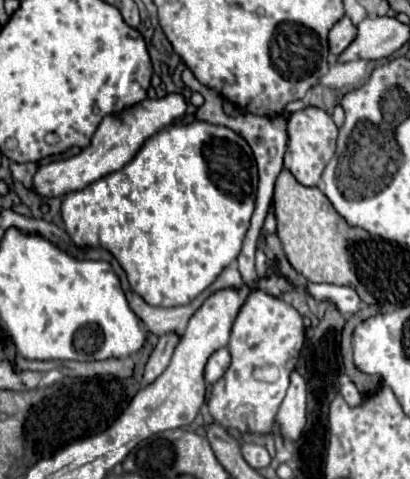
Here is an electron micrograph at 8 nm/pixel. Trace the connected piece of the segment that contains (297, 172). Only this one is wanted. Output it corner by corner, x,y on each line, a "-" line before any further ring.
304,108
300,112
294,112
288,120
288,150
284,156
284,168
292,172
292,176
302,184
302,186
318,186
322,172
326,164
334,156
336,148
336,138
338,138
338,128
324,110
320,108

